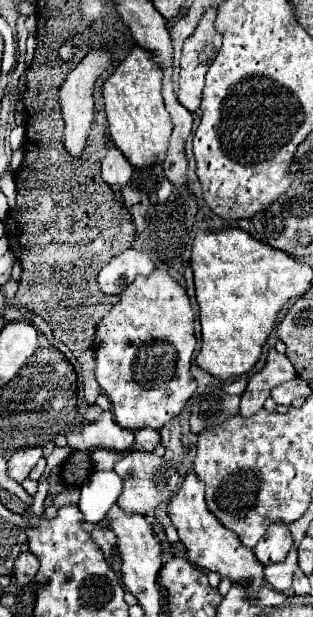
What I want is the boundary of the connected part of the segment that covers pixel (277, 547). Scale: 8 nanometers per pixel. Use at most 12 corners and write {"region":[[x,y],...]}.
{"region":[[270,524],[254,554],[266,564],[284,560],[292,546],[290,526]]}

